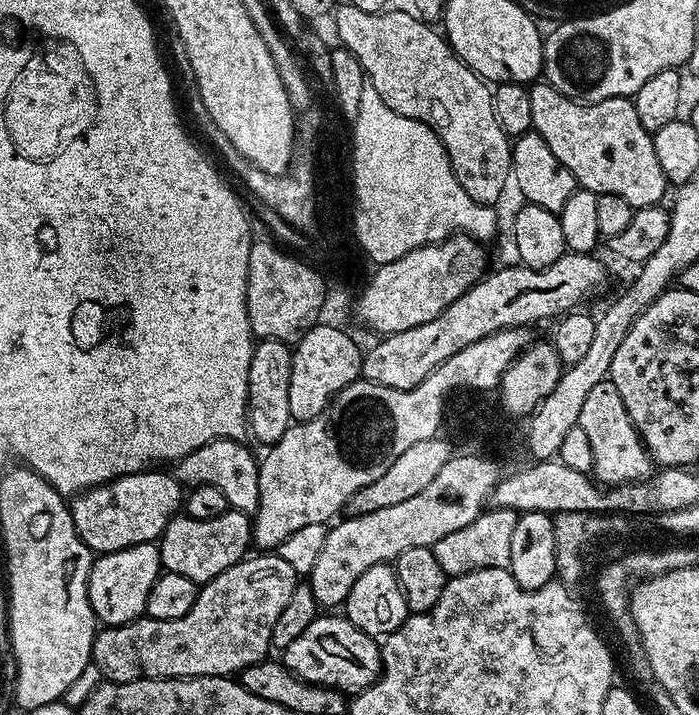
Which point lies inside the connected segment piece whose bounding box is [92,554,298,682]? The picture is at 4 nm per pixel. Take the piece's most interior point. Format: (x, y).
(229, 628)

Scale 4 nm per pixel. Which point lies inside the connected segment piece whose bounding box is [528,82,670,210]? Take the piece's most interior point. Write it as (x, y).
(609, 152)

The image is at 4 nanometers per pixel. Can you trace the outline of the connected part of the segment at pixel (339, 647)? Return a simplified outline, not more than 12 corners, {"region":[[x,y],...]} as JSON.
{"region":[[321,615],[283,649],[301,680],[359,694],[382,650],[347,617]]}

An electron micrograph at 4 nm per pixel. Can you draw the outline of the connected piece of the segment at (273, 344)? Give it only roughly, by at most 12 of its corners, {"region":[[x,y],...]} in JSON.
{"region":[[260,340],[248,375],[248,428],[264,446],[286,434],[293,349]]}

